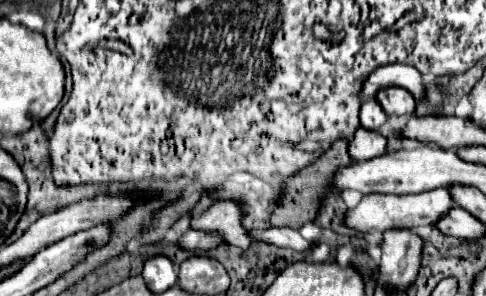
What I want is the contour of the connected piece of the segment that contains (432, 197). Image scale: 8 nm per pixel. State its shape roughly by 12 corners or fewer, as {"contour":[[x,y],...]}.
{"contour":[[446,188],[368,194],[346,210],[360,234],[432,226],[452,208]]}

